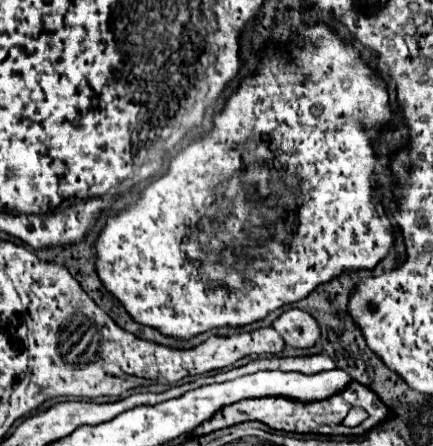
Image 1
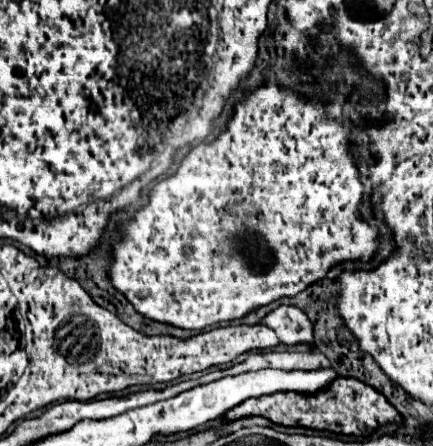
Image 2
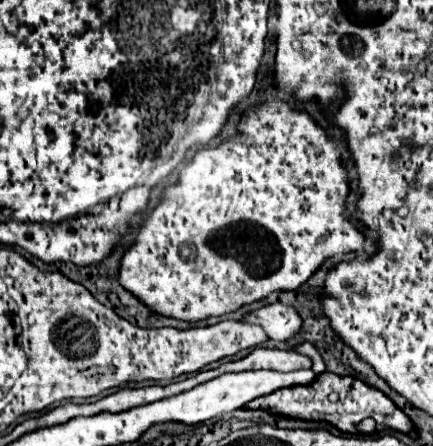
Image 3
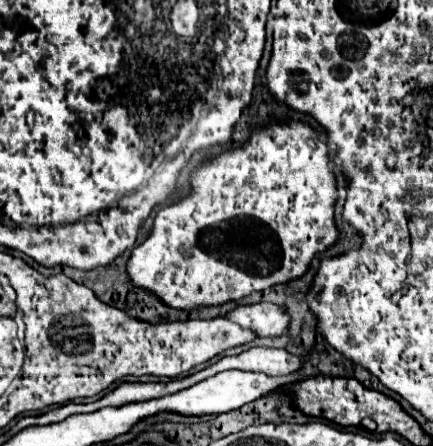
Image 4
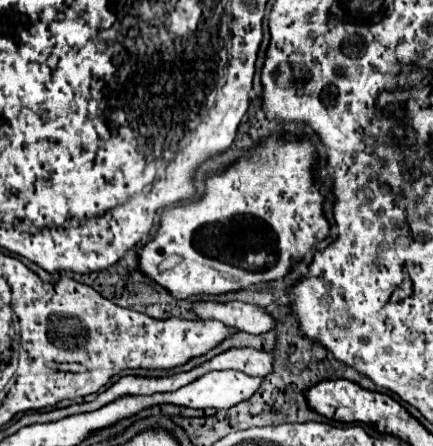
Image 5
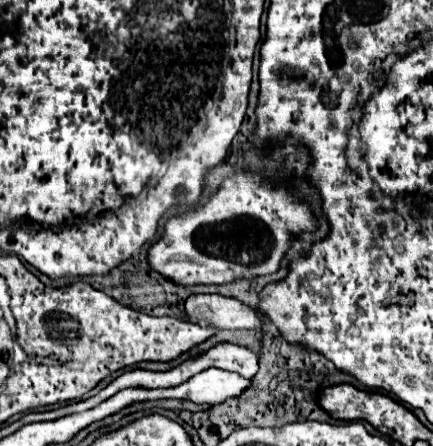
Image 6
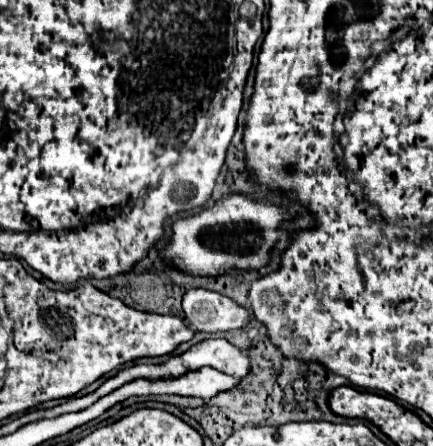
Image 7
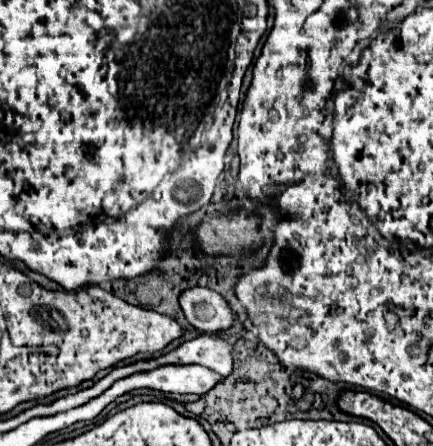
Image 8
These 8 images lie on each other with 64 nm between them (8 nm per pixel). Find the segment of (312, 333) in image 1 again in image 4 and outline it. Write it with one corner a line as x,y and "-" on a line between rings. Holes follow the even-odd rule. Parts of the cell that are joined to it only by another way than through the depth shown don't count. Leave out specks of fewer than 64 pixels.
266,302
248,304
248,306
240,304
234,310
226,312
224,318
240,324
242,328
254,330
258,336
280,336
290,322
286,312

